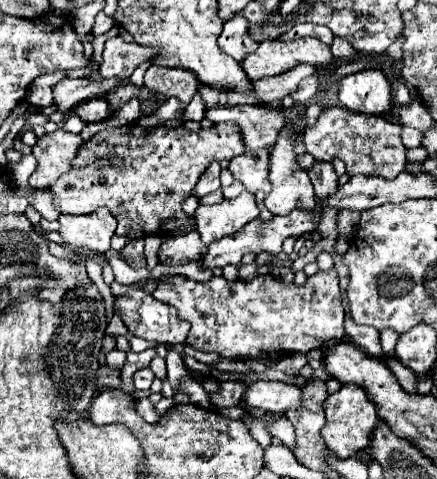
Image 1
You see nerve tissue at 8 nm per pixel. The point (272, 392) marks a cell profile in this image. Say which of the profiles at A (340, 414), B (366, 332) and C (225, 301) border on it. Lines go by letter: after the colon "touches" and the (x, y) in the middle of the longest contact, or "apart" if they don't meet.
A: apart
B: apart
C: apart

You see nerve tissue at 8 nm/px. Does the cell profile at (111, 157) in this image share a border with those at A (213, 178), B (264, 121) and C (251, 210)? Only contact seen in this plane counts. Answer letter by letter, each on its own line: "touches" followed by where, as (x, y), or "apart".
A: touches (202, 174)
B: touches (236, 126)
C: touches (195, 221)

